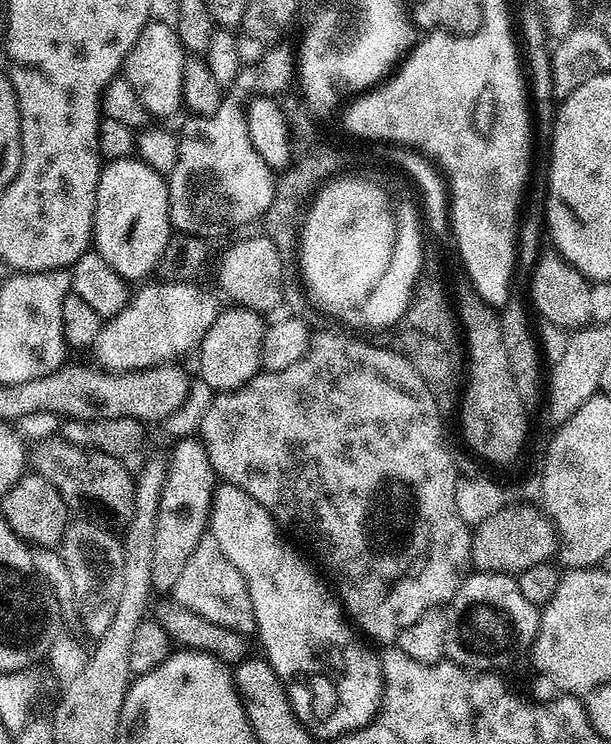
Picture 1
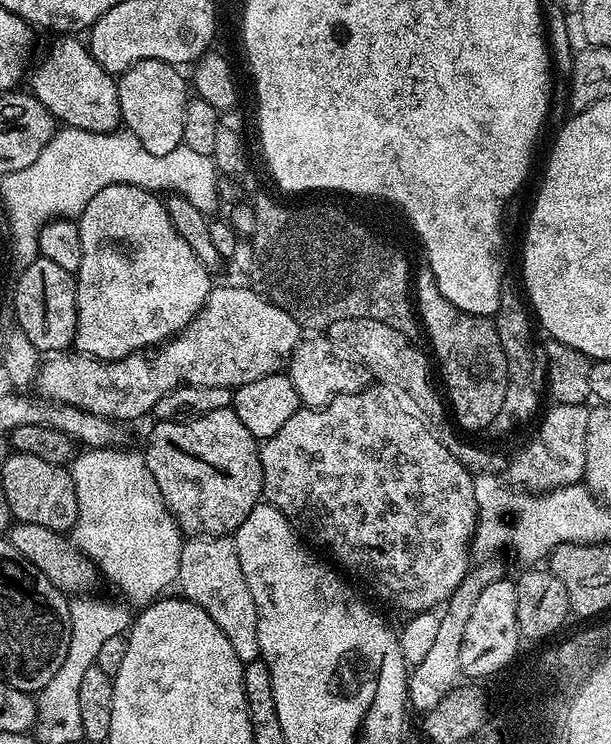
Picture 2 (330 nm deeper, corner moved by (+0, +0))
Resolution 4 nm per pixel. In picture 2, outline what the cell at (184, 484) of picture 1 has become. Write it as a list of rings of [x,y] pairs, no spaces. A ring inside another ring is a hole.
[[[231,407],[193,420],[161,420],[153,425],[148,449],[142,452],[144,463],[154,474],[154,482],[158,482],[181,533],[189,537],[232,536],[264,494],[256,437],[242,426],[242,418]]]

